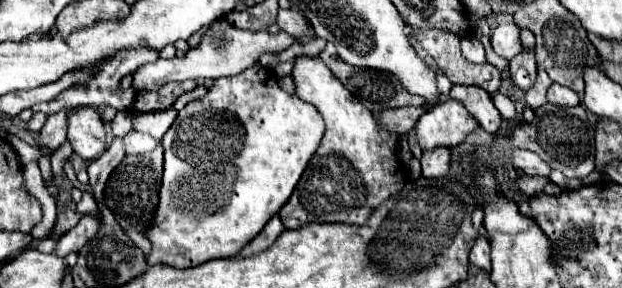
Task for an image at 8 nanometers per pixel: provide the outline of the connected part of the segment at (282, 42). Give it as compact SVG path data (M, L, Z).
M225 19L213 21L213 25L203 33L201 43L195 49L189 49L189 53L183 59L157 59L155 63L143 65L133 75L133 89L159 89L169 81L185 81L185 79L217 79L227 75L239 75L245 69L259 63L259 57L263 53L281 53L287 47L291 47L295 41L285 31L269 33L267 29L261 29L257 33L243 31L233 25L229 25Z

